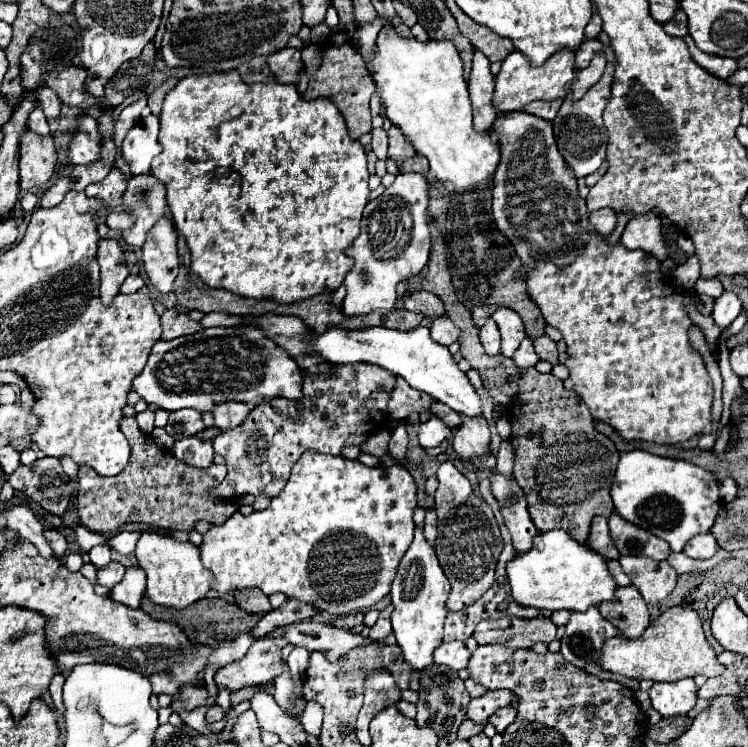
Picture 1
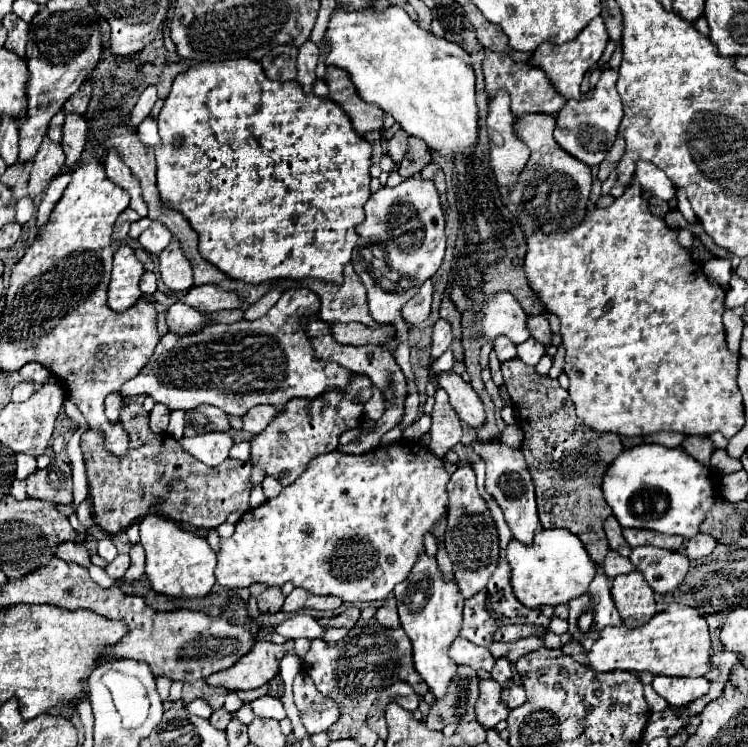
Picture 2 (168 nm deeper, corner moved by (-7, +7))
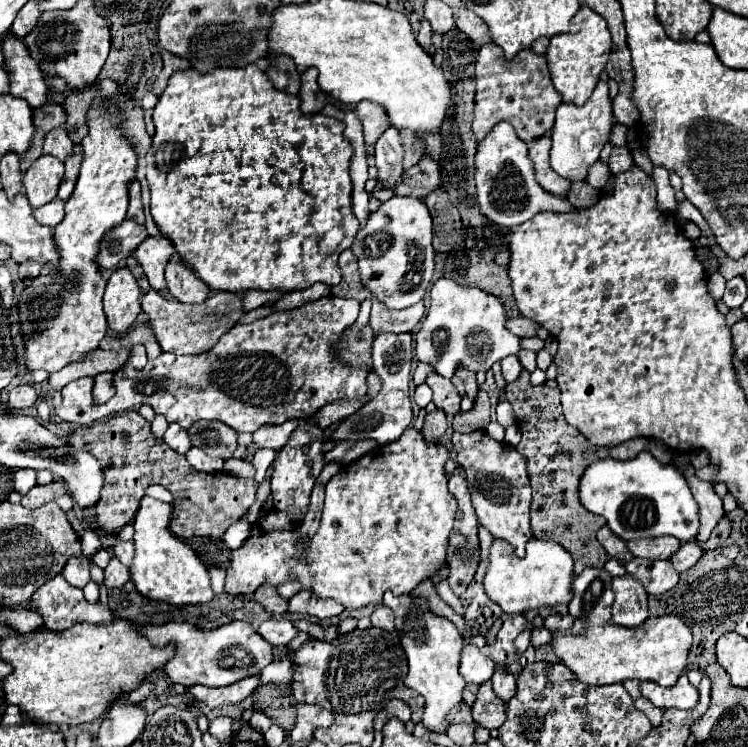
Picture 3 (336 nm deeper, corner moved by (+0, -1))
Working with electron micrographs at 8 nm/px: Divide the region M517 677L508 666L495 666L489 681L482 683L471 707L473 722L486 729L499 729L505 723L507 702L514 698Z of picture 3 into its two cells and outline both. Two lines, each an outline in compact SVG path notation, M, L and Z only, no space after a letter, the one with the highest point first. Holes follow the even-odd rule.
M495 666L494 673L489 680L499 699L508 702L514 698L517 689L517 677L508 669L508 666Z
M491 681L482 683L477 694L471 707L473 722L489 730L502 727L507 718L507 702L499 699Z

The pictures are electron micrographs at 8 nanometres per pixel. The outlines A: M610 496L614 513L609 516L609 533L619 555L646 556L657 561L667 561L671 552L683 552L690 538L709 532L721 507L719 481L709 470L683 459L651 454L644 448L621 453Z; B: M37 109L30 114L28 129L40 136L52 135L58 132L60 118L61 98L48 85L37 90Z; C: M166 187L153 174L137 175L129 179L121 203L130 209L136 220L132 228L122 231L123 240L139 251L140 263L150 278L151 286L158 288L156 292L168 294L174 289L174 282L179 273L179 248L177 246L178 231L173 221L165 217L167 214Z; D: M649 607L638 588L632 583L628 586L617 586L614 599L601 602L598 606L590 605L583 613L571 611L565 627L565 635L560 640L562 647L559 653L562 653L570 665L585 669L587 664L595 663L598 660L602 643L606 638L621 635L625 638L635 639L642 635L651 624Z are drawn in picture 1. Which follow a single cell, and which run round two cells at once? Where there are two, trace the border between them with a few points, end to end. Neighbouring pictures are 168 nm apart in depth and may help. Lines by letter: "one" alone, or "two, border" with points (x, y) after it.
A: two, border (614, 513), (624, 520), (657, 535), (669, 546), (671, 551)
B: two, border (39, 105), (45, 115), (49, 134)
C: two, border (164, 217), (148, 233), (139, 251)
D: two, border (597, 606), (599, 612), (619, 634)

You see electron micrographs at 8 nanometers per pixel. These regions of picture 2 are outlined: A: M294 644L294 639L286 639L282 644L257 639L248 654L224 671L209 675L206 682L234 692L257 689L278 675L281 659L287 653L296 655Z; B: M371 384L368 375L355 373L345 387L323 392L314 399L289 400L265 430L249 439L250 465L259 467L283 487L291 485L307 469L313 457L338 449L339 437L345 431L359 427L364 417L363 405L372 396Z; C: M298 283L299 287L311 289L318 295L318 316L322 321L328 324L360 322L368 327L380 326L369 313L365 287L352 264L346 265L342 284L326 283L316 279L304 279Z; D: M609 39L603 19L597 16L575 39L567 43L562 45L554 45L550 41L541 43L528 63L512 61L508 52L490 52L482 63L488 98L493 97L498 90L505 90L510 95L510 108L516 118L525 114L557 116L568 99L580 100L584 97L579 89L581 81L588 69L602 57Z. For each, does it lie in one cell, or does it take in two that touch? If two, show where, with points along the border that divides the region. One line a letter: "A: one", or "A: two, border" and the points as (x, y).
A: one
B: one
C: one
D: two, border (527, 64), (538, 68), (546, 76), (550, 84), (567, 99)

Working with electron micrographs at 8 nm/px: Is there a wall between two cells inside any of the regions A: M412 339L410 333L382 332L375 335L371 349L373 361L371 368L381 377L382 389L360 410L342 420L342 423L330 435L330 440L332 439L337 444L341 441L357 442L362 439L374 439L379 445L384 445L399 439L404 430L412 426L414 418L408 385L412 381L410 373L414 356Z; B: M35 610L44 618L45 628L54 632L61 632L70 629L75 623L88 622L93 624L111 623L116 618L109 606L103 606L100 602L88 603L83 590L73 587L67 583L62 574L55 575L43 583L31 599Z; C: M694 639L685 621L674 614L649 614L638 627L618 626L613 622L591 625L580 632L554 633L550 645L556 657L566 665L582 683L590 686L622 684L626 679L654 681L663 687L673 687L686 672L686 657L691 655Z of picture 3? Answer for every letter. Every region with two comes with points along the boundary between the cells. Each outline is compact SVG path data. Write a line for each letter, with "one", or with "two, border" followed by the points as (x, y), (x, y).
A: one
B: one
C: one

